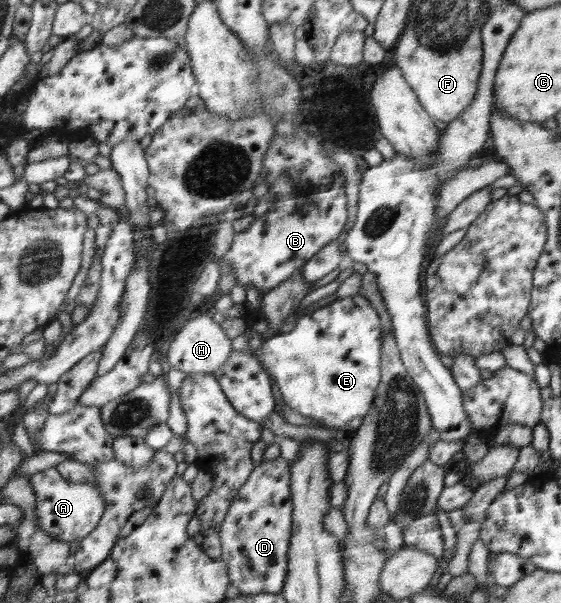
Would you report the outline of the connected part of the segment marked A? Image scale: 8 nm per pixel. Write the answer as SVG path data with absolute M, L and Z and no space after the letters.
M53 468L31 477L38 496L38 509L32 520L58 541L70 544L73 552L91 531L96 529L105 510L102 490L94 482L69 482L60 470Z

